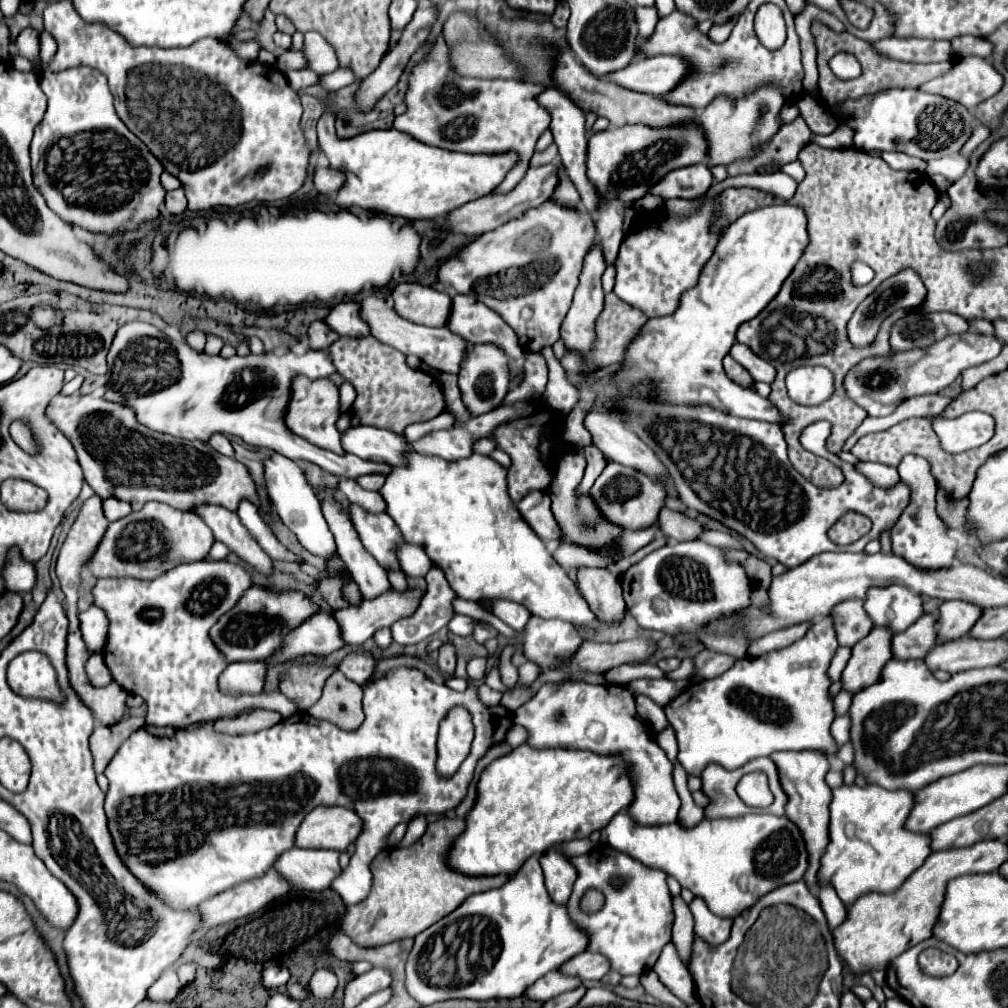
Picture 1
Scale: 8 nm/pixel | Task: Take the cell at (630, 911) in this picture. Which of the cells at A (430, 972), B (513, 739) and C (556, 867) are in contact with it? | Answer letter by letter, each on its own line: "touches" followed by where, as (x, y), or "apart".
A: touches (577, 926)
B: apart
C: touches (574, 881)

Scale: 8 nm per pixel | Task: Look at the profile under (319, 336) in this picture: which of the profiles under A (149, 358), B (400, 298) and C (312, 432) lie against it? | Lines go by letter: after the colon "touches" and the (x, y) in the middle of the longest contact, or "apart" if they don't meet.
A: touches (318, 350)
B: apart
C: apart

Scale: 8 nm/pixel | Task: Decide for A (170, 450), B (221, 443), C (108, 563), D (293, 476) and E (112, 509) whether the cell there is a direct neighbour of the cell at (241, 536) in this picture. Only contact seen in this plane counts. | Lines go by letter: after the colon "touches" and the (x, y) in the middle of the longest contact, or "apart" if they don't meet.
A: touches (214, 504)
B: apart
C: touches (205, 523)
D: apart
E: apart

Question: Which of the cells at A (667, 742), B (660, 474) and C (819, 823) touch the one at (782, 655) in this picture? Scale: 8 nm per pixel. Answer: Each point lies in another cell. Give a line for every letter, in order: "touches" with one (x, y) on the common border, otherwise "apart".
A: touches (676, 739)
B: apart
C: touches (802, 749)

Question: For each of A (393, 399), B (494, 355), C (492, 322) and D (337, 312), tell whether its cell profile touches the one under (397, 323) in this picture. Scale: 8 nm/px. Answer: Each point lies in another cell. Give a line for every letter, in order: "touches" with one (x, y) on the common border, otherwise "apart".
A: touches (388, 345)
B: touches (463, 358)
C: touches (456, 334)
D: touches (361, 319)

